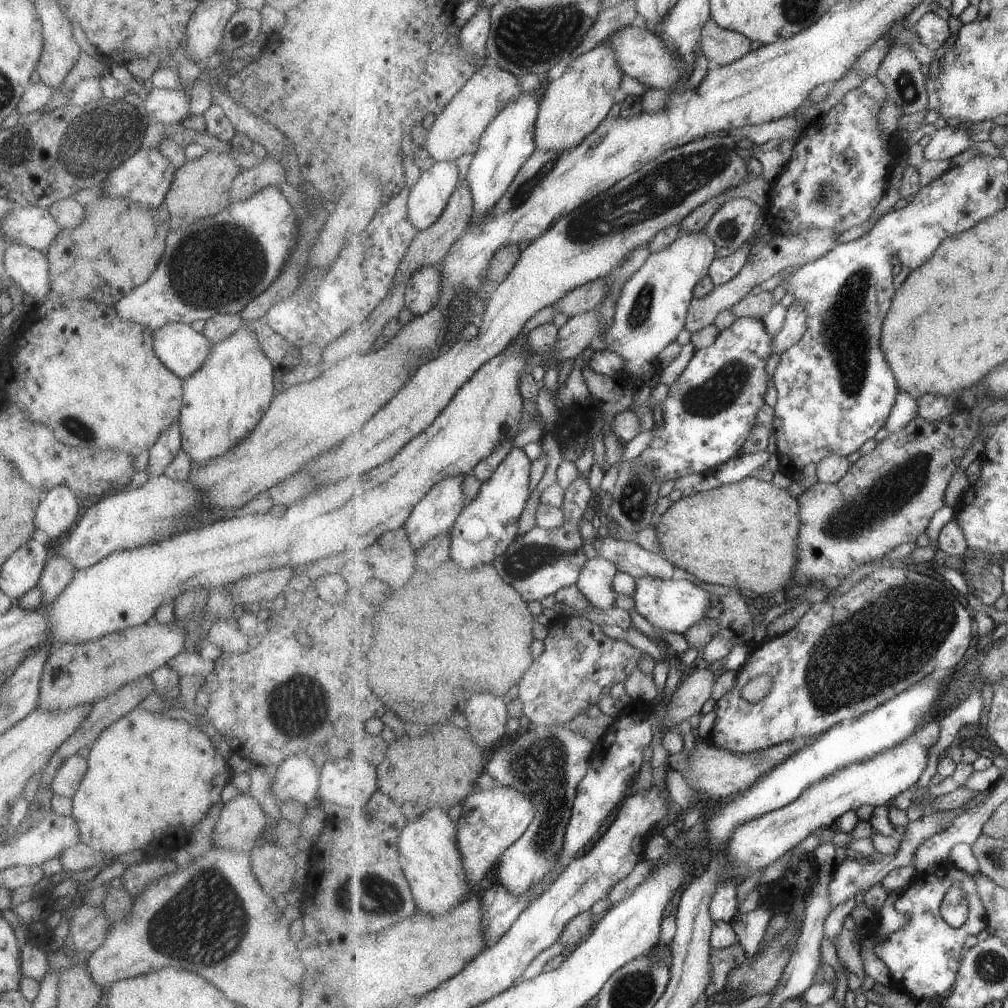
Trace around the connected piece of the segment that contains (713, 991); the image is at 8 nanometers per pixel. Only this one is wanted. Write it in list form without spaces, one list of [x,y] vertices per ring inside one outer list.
[[[738,945],[712,951],[713,979],[707,988],[707,995],[714,997],[728,982],[729,974],[747,962],[746,950]]]

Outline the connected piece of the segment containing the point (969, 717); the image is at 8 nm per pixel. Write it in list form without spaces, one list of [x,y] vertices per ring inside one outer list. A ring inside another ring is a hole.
[[[974,690],[970,698],[964,700],[959,707],[952,709],[949,715],[940,717],[942,736],[940,736],[940,742],[930,752],[930,764],[924,776],[916,783],[916,789],[930,785],[930,780],[938,772],[941,755],[955,743],[957,733],[963,726],[975,723],[979,719],[983,707],[984,699],[981,690]]]

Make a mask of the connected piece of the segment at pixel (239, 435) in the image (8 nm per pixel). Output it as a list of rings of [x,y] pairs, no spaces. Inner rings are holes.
[[[246,323],[226,340],[211,343],[204,364],[191,377],[183,379],[181,450],[200,466],[231,451],[268,410],[277,392],[276,375],[277,370],[261,349],[256,333]]]

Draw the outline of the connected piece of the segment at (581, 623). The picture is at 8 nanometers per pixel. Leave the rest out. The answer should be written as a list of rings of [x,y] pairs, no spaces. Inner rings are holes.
[[[560,617],[550,626],[550,634],[544,640],[545,650],[535,660],[527,674],[521,680],[520,695],[525,704],[525,714],[533,725],[568,724],[578,714],[585,714],[590,706],[602,704],[608,695],[614,695],[614,687],[624,685],[642,664],[642,650],[632,646],[626,640],[618,640],[608,636],[601,624],[592,622],[586,617]]]

